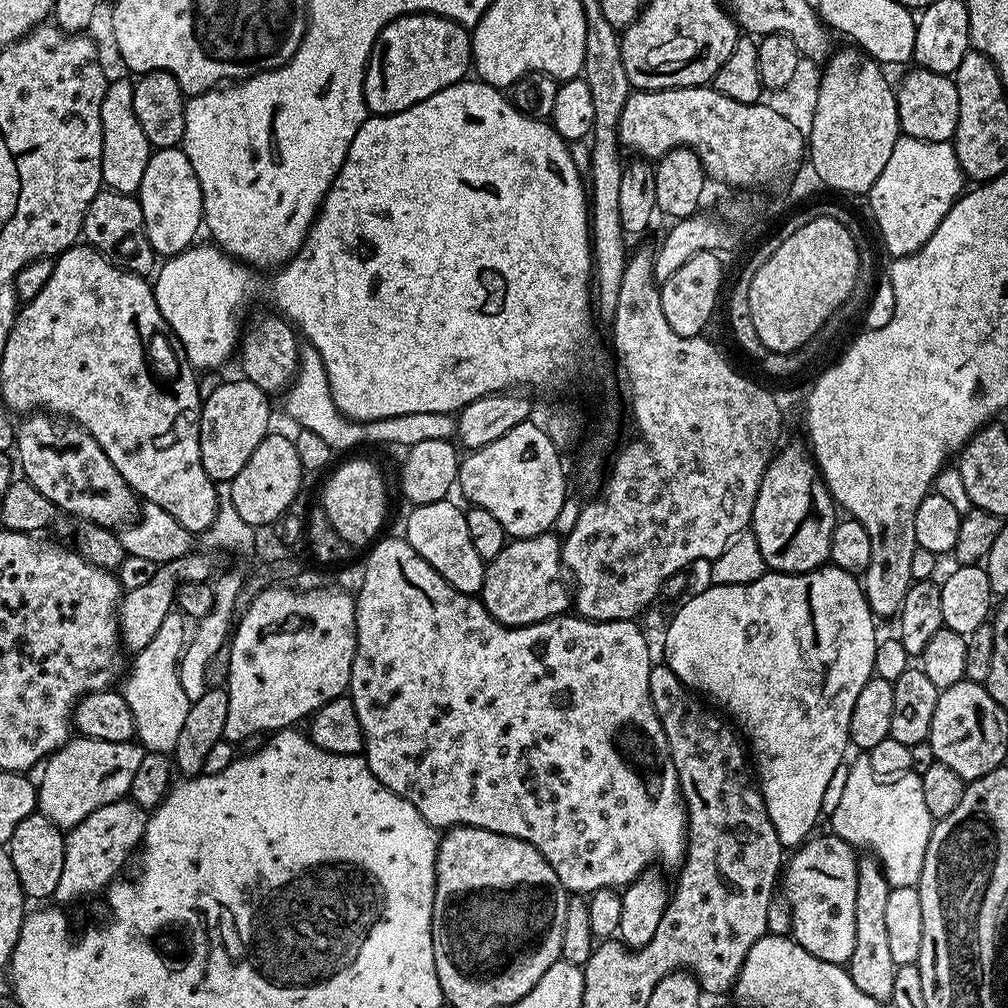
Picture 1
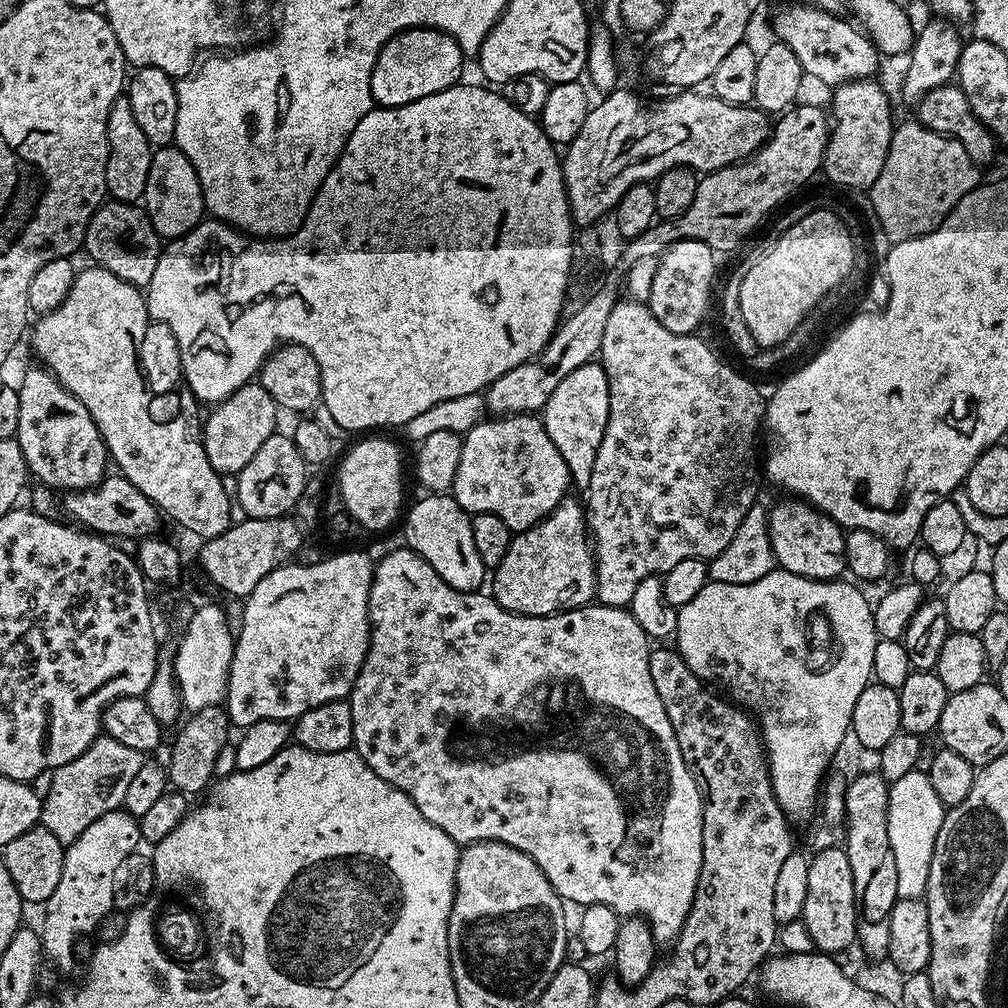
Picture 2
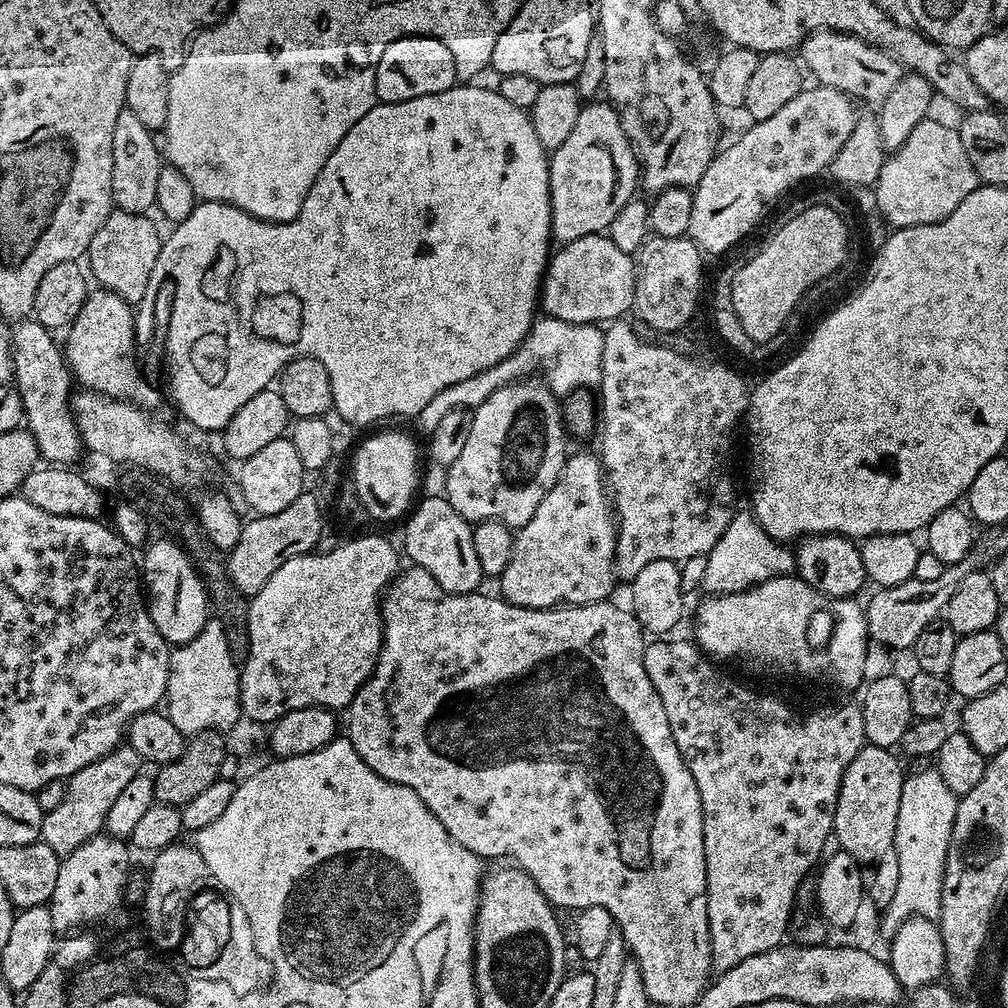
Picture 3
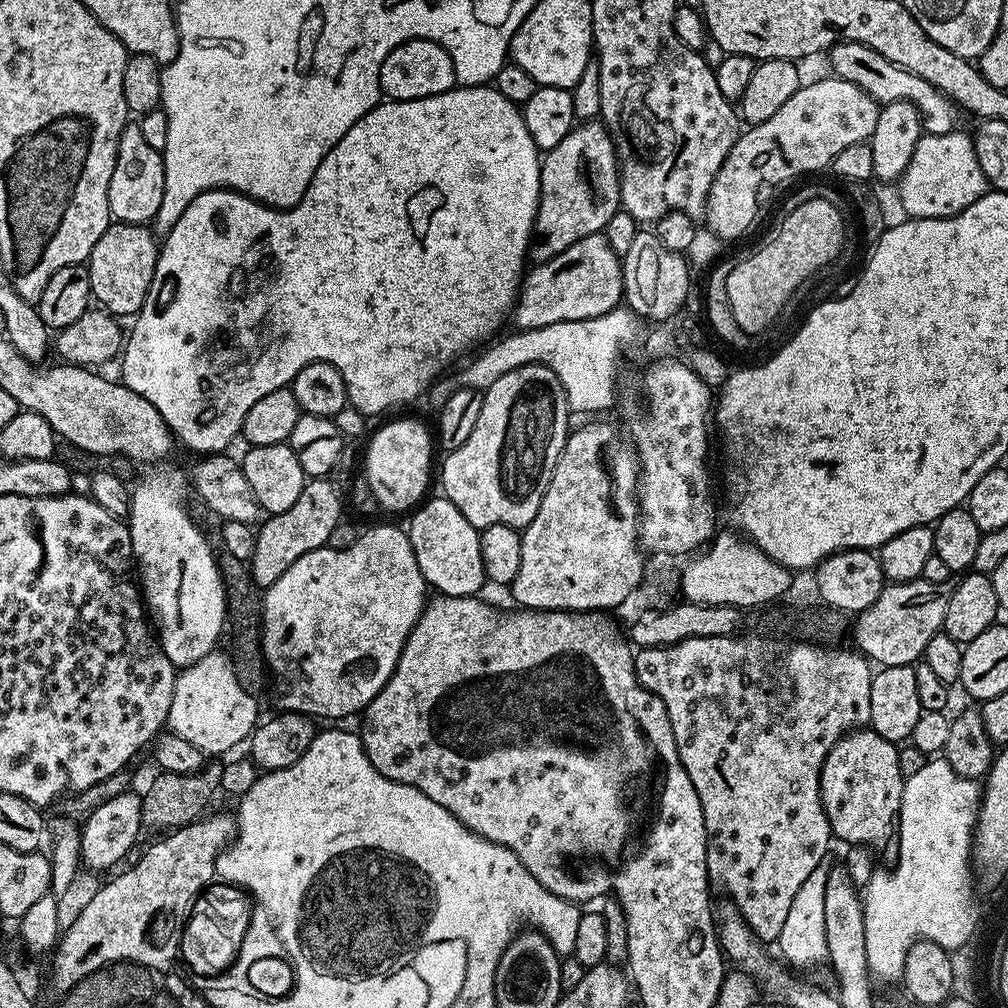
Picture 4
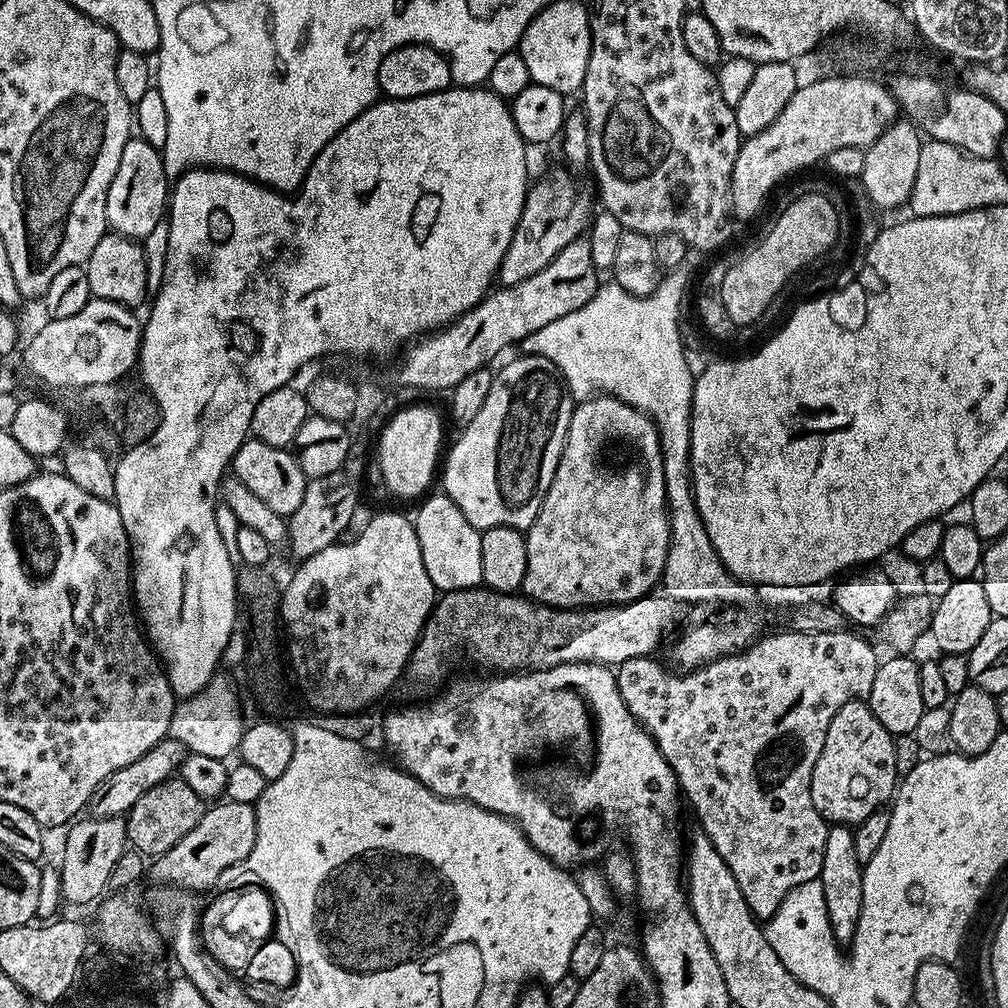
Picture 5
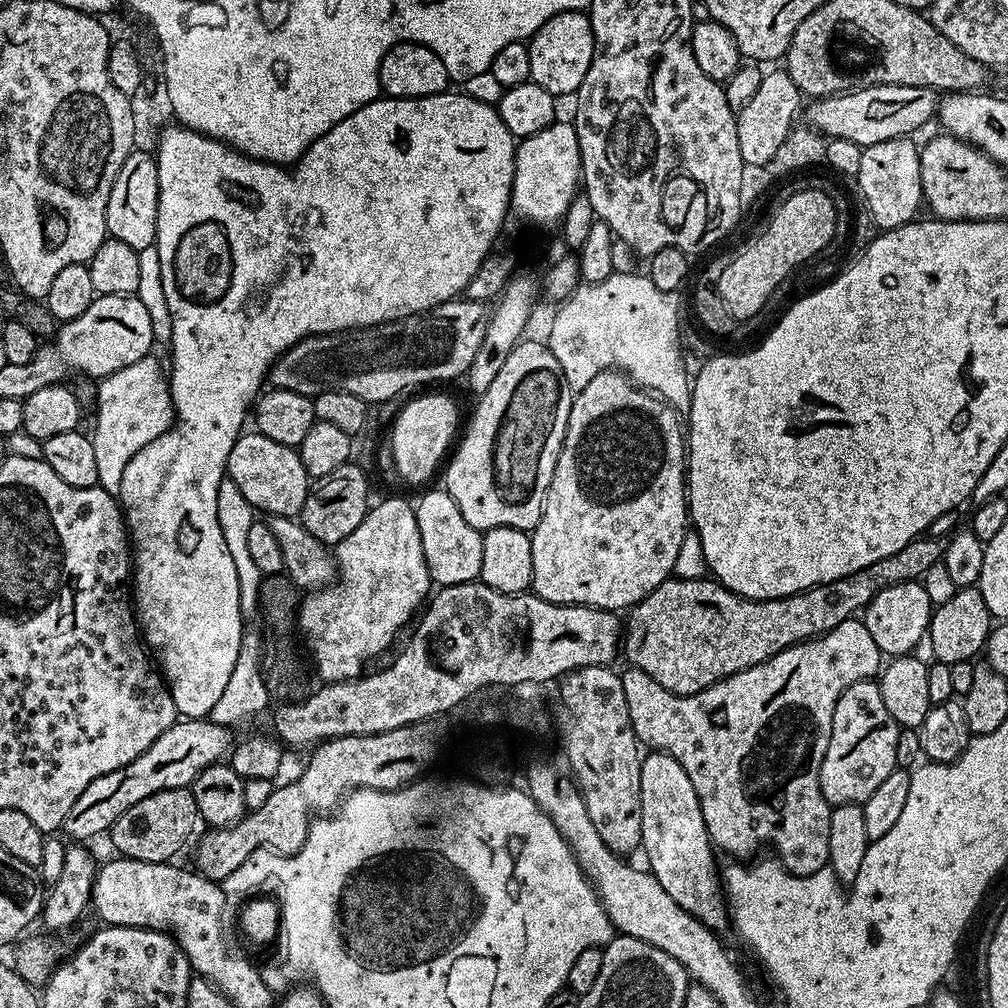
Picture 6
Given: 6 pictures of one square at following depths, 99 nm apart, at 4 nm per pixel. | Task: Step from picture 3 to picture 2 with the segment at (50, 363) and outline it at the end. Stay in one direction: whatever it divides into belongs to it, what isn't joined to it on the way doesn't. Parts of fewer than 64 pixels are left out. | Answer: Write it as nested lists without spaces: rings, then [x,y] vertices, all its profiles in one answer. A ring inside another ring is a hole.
[[[35,367],[26,369],[18,383],[18,430],[14,437],[22,450],[22,458],[26,458],[28,471],[35,479],[37,476],[36,480],[41,485],[47,485],[52,490],[81,492],[83,488],[93,488],[104,479],[110,468],[108,448],[104,445],[102,434],[90,410],[86,410],[86,406],[82,406],[82,402],[74,398],[70,390],[63,388],[47,368]]]

